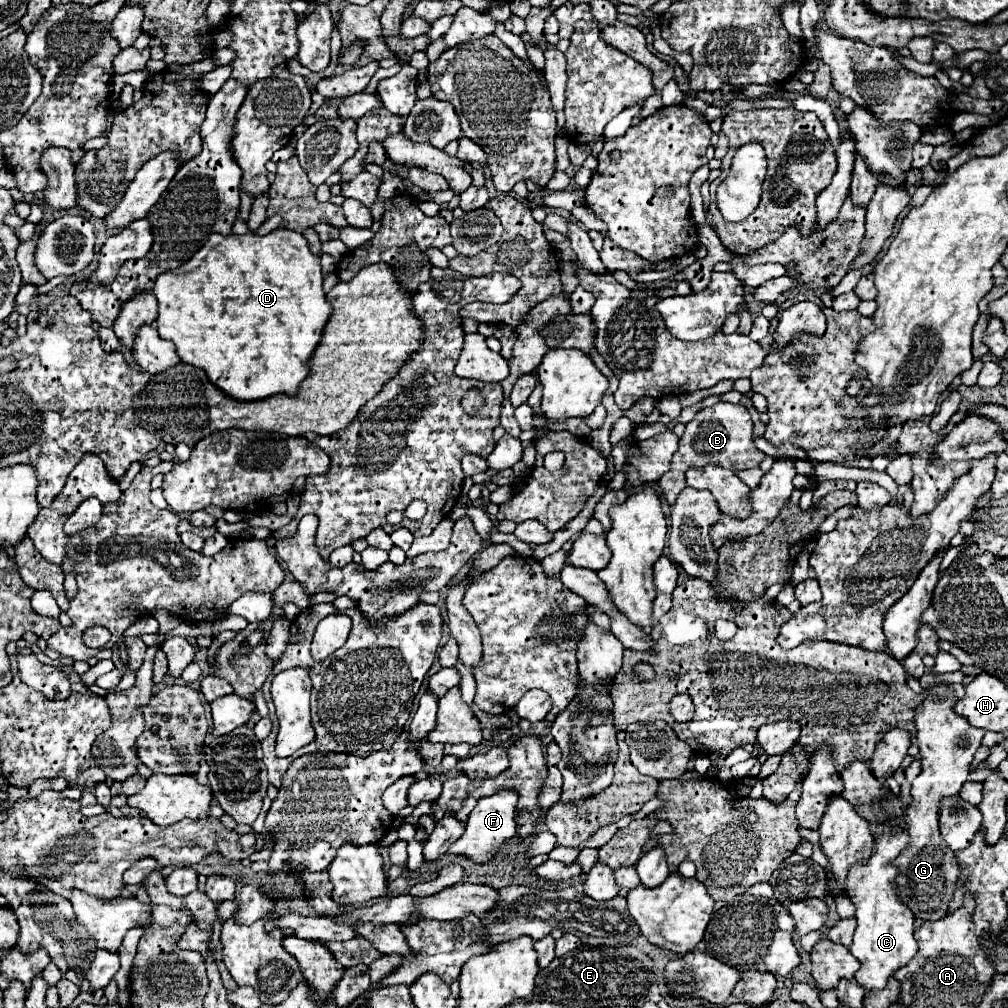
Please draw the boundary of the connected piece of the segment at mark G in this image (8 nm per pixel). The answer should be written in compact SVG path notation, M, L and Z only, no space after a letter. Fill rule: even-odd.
M931 684L923 690L923 696L923 702L915 708L915 744L919 746L919 760L923 770L911 782L913 804L905 810L905 828L909 828L911 842L909 848L897 858L897 868L901 868L897 886L901 888L901 898L909 904L917 918L939 920L947 914L955 882L959 878L959 866L953 858L953 850L949 850L939 834L939 800L959 794L963 782L967 780L973 754L981 746L985 730L971 726L967 718L953 712L957 696L949 684Z

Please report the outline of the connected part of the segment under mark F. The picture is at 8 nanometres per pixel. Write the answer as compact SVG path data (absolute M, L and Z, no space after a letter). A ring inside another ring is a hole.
M497 790L491 796L479 798L475 810L469 814L467 828L463 836L449 848L453 854L465 854L475 862L487 862L491 860L501 846L517 834L517 822L515 822L515 810L517 810L517 792L513 790Z

